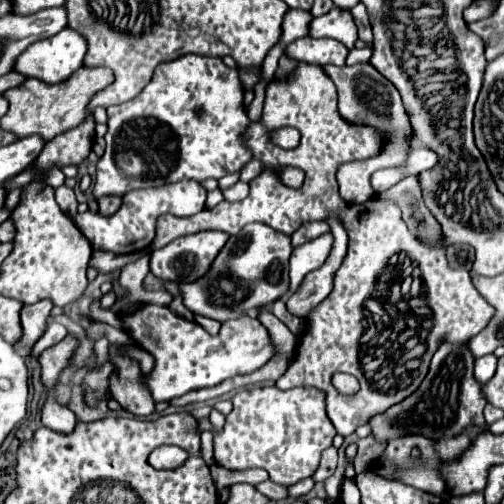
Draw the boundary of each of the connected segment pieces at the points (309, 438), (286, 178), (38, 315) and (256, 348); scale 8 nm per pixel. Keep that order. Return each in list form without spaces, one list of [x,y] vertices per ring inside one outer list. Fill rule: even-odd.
[[[318,388],[242,390],[232,398],[234,410],[226,416],[222,434],[214,434],[214,460],[230,470],[264,468],[270,480],[282,486],[310,478],[320,454],[332,446],[334,424],[326,414],[326,394]]]
[[[290,168],[286,170],[286,174],[282,174],[282,182],[286,182],[286,186],[302,186],[302,180],[304,180],[304,172],[298,170],[298,168]]]
[[[42,300],[34,306],[24,306],[22,308],[22,330],[24,330],[24,336],[22,336],[22,342],[16,344],[14,348],[20,348],[20,346],[32,346],[40,336],[42,332],[46,330],[46,318],[50,316],[50,310],[54,308],[54,302],[50,300]]]
[[[140,304],[134,312],[118,314],[118,320],[126,334],[154,356],[152,372],[142,374],[154,402],[168,402],[192,390],[216,386],[226,378],[254,372],[272,356],[266,328],[247,315],[224,322],[216,336],[210,336],[196,322],[180,318],[168,306],[156,304]]]

